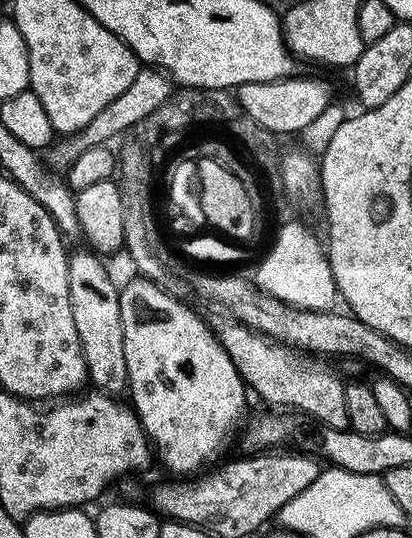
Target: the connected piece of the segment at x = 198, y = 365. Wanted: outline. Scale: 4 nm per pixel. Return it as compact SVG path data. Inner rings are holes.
M140 275L133 276L132 281L122 282L119 291L119 302L121 303L121 331L125 339L125 367L127 368L127 383L129 386L130 404L135 413L139 416L139 422L143 425L143 430L154 448L157 450L157 457L163 460L163 465L168 469L171 475L195 475L202 465L207 465L210 461L218 462L220 460L219 452L227 445L227 440L235 433L235 428L239 425L239 420L243 417L243 408L247 405L248 390L245 388L243 378L239 376L237 367L233 365L232 359L225 351L225 347L215 335L208 322L202 317L199 318L193 310L190 309L186 300L179 300L171 294L167 294L157 283Z

